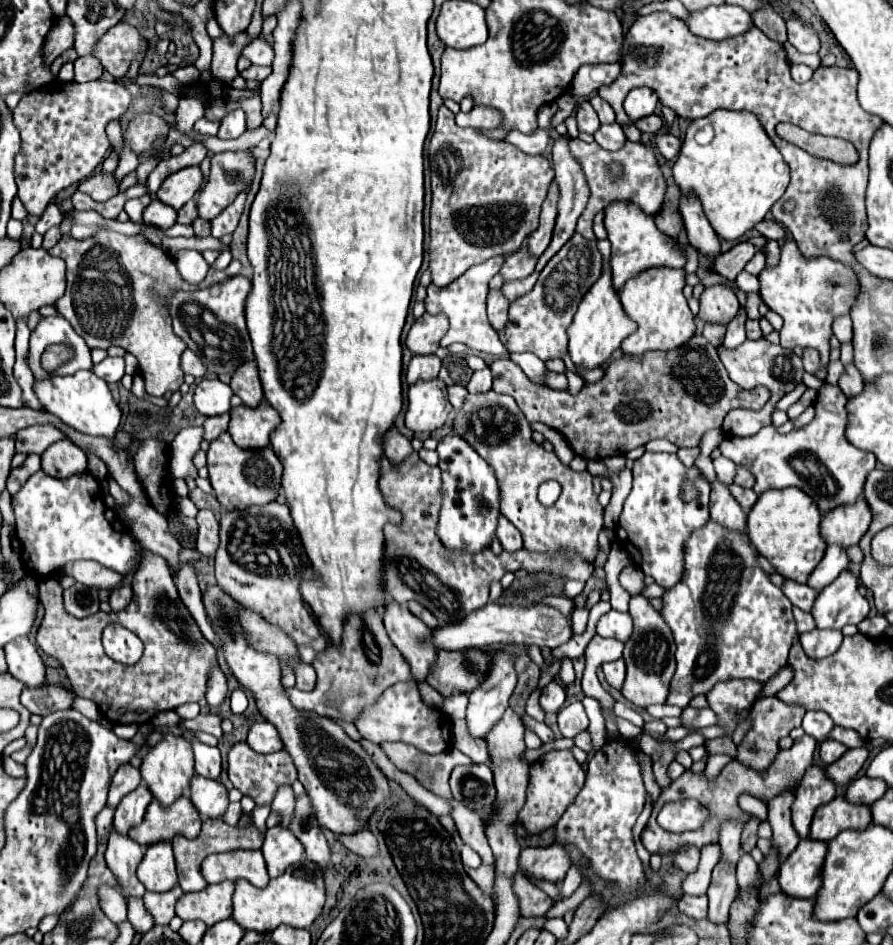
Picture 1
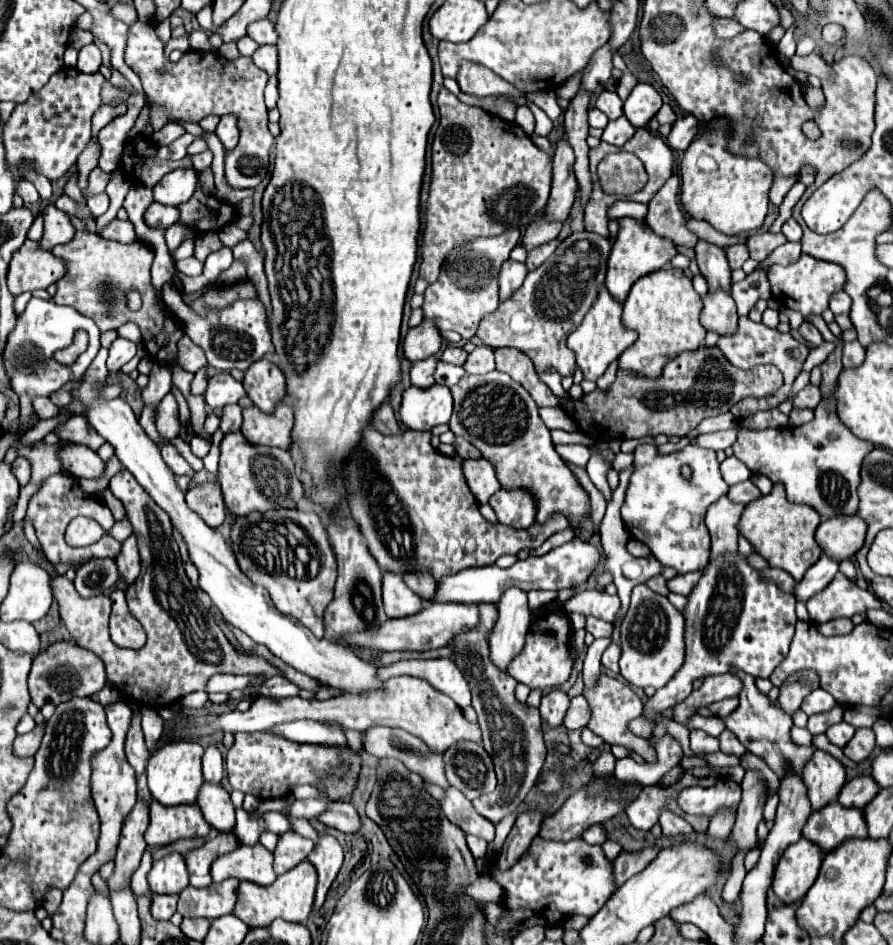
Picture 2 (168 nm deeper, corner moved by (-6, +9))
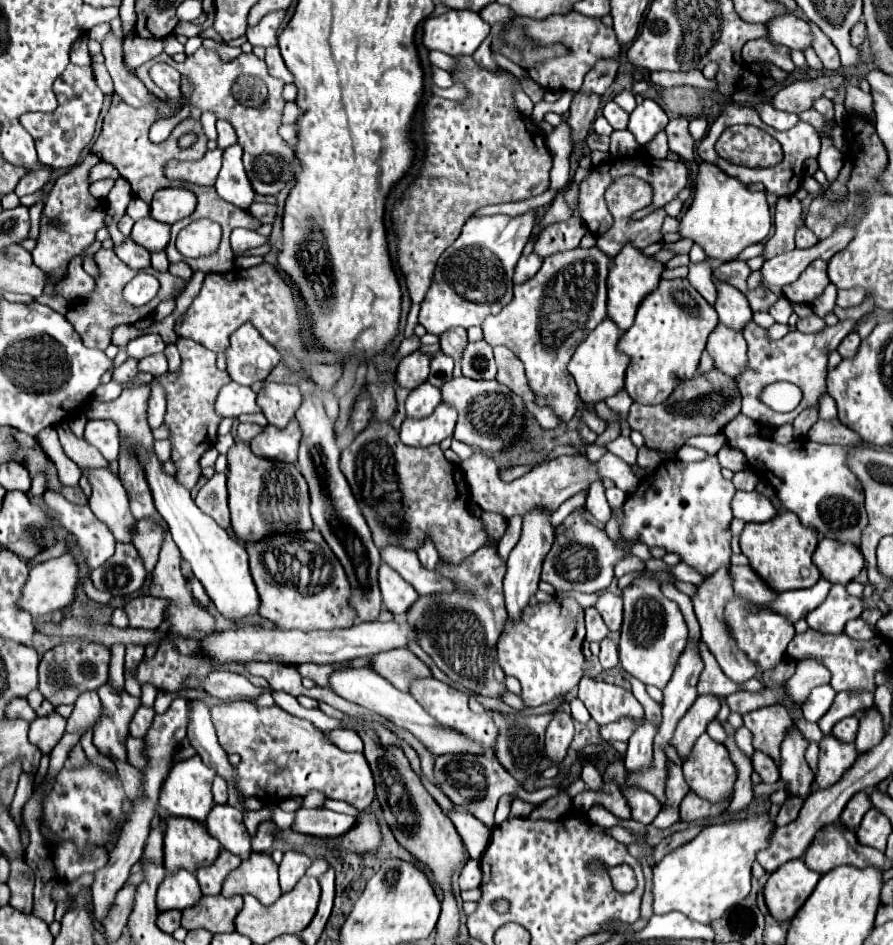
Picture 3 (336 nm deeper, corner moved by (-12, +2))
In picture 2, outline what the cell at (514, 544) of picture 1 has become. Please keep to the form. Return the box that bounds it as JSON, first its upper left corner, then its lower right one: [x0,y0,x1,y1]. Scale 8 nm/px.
[488,488,534,528]

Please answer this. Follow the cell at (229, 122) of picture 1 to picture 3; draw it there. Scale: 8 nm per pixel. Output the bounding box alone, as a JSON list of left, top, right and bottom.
[214,143,256,209]

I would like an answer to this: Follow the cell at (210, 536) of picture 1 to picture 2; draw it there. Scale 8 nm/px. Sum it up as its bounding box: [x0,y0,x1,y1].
[186,482,226,528]

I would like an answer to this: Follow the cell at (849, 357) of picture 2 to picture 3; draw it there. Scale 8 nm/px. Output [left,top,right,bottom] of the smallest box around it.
[838,333,860,359]

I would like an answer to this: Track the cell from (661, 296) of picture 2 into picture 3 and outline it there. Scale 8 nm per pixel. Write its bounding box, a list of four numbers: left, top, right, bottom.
[618,279,718,405]

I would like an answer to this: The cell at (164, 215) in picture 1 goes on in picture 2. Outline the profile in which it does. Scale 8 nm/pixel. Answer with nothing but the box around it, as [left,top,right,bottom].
[146,204,178,228]

